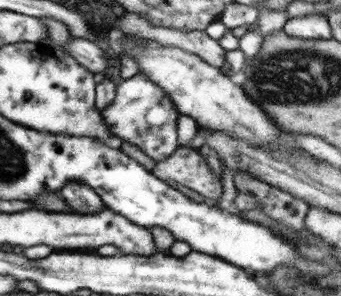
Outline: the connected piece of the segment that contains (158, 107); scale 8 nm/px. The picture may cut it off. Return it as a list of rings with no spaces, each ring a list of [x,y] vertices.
[[[138,73],[117,85],[114,100],[104,108],[104,120],[115,136],[122,141],[135,144],[148,156],[160,162],[166,160],[180,147],[177,137],[177,121],[180,112],[170,95],[146,74]]]

